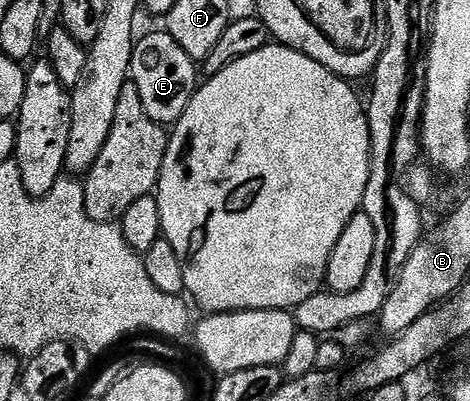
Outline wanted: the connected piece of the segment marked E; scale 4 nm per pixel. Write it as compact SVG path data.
M166 32L147 34L144 38L142 35L136 41L129 78L135 83L137 92L141 92L141 104L145 104L149 120L164 128L174 127L181 120L201 82L196 59L188 56L185 48L181 48L181 44L177 44L177 40L173 40L173 36Z

